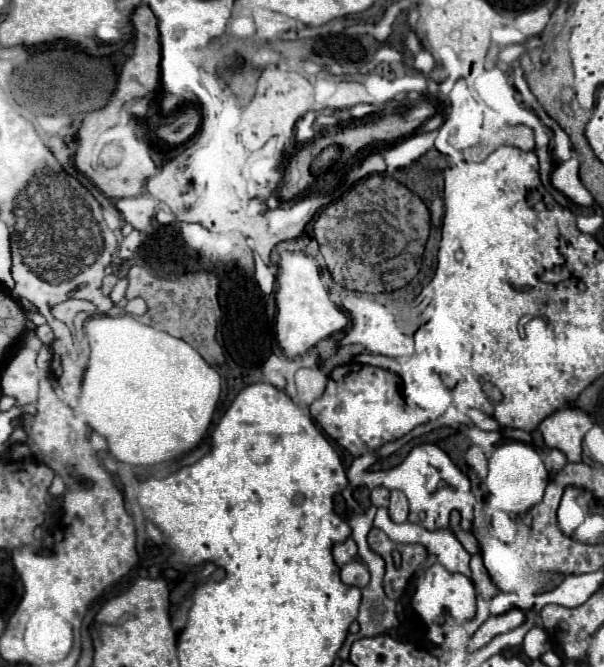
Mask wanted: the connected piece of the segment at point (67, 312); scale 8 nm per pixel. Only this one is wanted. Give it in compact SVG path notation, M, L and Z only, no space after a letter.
M70 299L70 301L64 301L56 307L52 307L52 315L56 319L60 319L62 323L66 323L68 327L72 327L72 319L76 313L80 311L88 311L88 313L94 313L94 305L90 301L80 301L80 299Z

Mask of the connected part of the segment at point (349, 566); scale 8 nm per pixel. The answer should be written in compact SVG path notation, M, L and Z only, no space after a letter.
M354 559L350 563L346 563L342 569L340 569L340 579L346 583L346 585L354 585L354 587L366 587L366 583L370 581L370 571L368 567Z

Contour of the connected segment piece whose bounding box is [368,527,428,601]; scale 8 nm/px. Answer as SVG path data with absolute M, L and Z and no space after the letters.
M372 529L368 533L370 549L376 551L386 561L384 575L384 591L390 599L400 599L410 577L428 559L428 551L422 545L400 545L386 537L382 529Z

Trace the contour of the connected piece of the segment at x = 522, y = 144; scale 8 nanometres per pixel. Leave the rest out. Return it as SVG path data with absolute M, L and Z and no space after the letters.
M516 125L512 127L510 131L510 143L518 149L524 149L524 151L532 151L534 149L534 131L530 127L524 127L524 125Z

